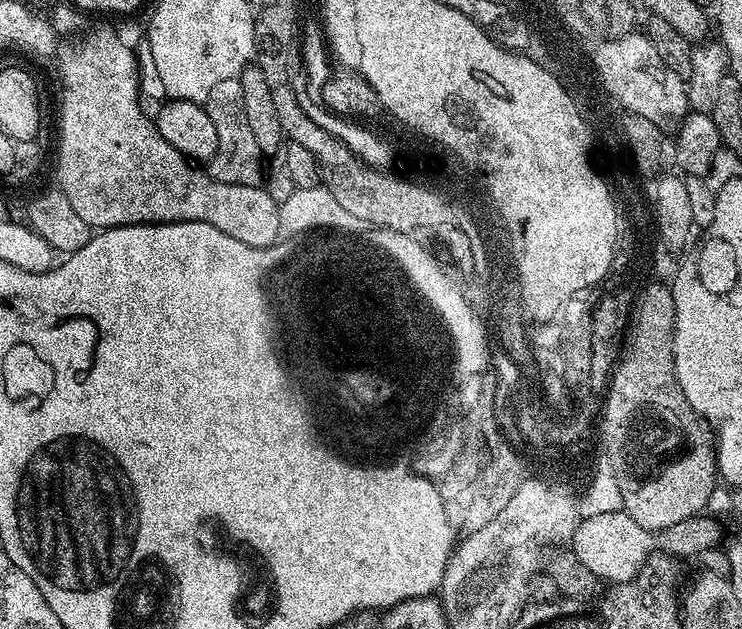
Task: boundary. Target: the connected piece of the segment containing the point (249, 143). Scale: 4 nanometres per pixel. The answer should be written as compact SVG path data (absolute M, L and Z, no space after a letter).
M239 79L218 82L214 90L210 90L206 101L206 111L210 122L218 130L218 150L207 161L206 171L218 182L242 185L263 185L265 157L261 155L258 144L254 140L253 131L246 122L246 113L242 106L242 86Z

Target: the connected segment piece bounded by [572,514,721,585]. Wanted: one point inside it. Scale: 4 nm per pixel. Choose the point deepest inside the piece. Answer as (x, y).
(621, 554)

